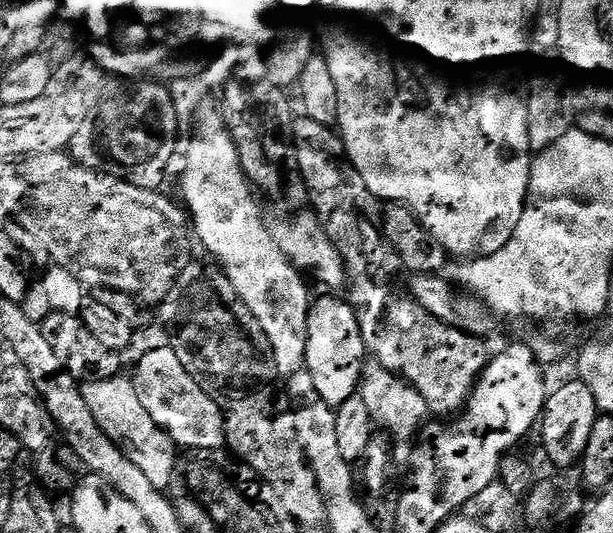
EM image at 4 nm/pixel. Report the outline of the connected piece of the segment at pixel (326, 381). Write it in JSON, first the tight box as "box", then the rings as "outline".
{"box":[304,298,367,409],"outline":[[[344,298],[341,299],[312,300],[307,321],[304,365],[321,400],[334,409],[342,407],[358,394],[367,366],[367,350],[360,335],[357,314]]]}

